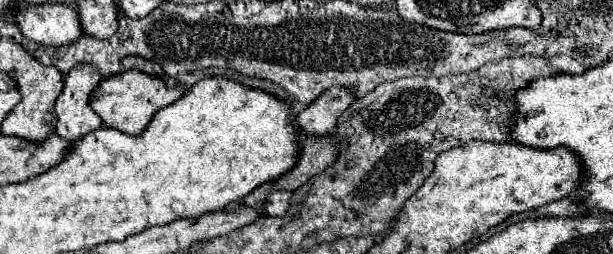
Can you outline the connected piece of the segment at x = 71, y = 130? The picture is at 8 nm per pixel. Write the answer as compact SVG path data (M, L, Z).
M76 65L56 99L56 131L68 141L76 141L90 131L100 129L102 119L90 109L90 95L98 87L102 75L94 65Z

